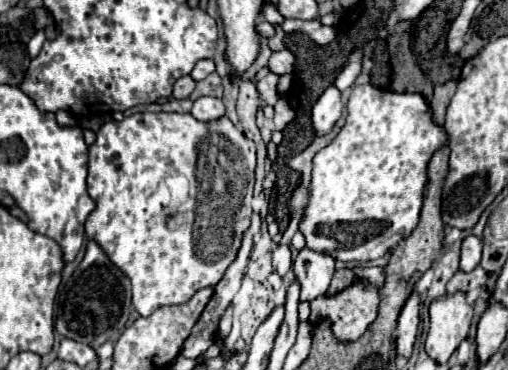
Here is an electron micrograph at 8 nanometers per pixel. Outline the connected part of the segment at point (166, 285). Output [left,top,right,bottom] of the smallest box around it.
[85,112,255,316]

